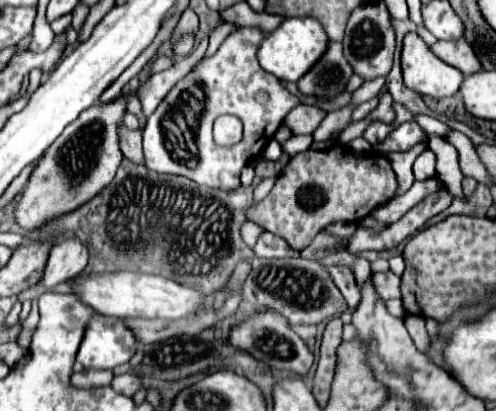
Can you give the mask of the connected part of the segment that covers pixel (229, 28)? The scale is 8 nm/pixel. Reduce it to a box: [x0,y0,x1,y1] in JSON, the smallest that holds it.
[204,23,238,55]

